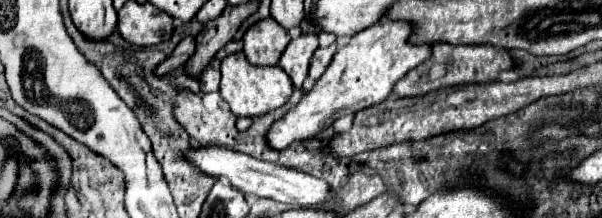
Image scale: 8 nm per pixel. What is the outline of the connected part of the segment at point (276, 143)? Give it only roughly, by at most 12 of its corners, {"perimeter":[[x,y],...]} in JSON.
{"perimeter":[[410,24],[354,34],[266,132],[274,150],[384,102],[430,46]]}

